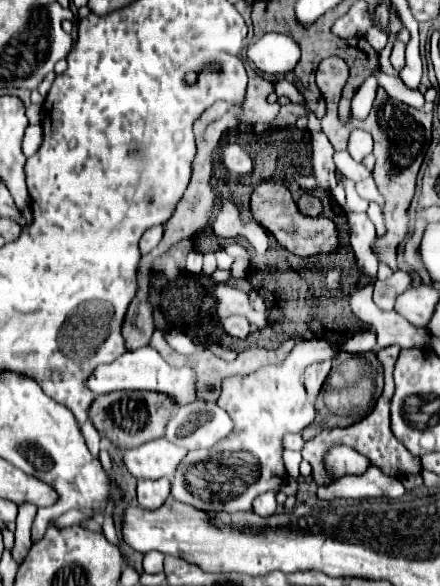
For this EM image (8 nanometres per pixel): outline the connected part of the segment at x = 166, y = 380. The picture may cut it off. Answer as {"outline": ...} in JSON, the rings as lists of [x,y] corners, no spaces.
{"outline":[[[141,347],[135,351],[127,351],[121,357],[117,357],[113,363],[99,365],[91,371],[91,375],[85,379],[85,387],[93,391],[95,395],[109,393],[109,391],[159,391],[169,395],[175,405],[185,405],[191,401],[197,401],[197,389],[195,389],[197,377],[193,369],[173,369],[169,367],[163,357],[151,349]]]}

